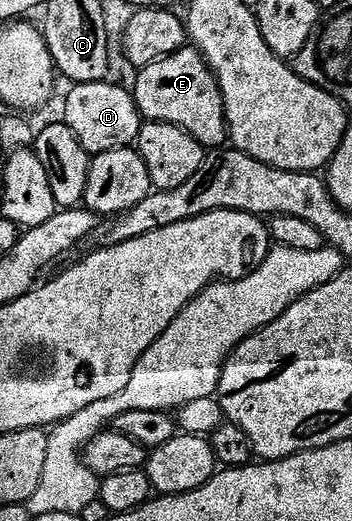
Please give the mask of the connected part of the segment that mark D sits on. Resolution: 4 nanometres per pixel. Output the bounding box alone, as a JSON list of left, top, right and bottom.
[64,80,144,155]

